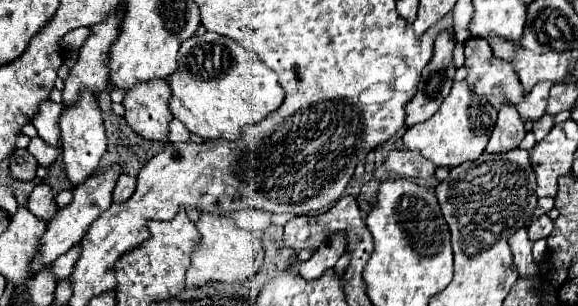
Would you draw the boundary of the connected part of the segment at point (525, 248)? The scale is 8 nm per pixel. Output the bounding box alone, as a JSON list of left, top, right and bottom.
[509,228,537,278]

